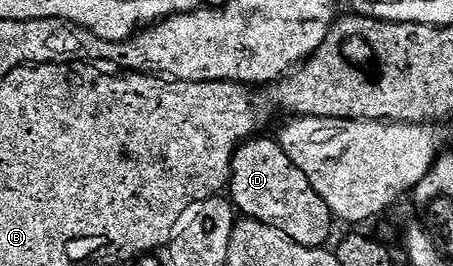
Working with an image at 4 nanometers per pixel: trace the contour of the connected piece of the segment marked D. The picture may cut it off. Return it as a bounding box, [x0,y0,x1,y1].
[229,136,333,248]

